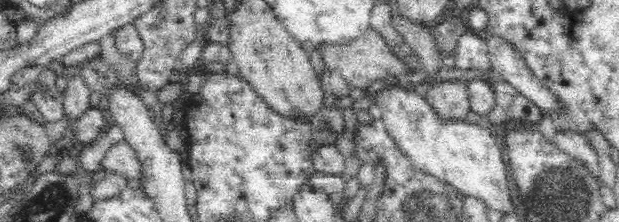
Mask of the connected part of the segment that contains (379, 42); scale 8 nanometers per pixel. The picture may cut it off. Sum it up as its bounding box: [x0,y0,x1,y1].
[316,28,409,90]

